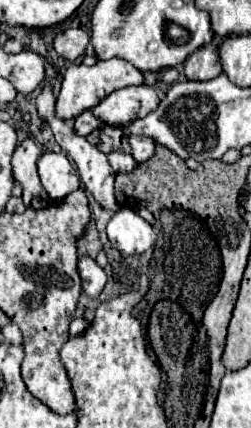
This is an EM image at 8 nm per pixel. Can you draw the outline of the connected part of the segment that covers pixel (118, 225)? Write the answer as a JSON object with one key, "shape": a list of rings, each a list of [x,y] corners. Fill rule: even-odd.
{"shape":[[[127,207],[119,209],[107,223],[107,237],[111,247],[123,255],[141,255],[151,249],[157,239],[153,227]]]}

